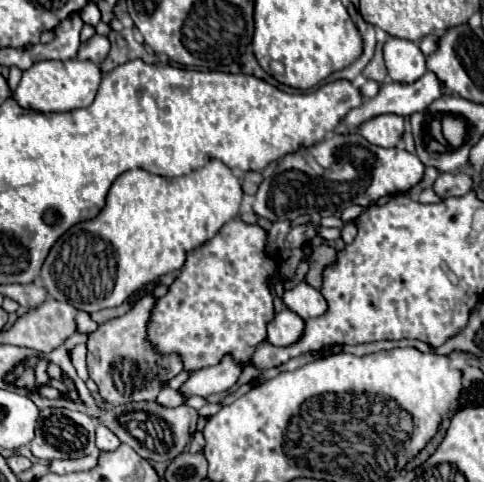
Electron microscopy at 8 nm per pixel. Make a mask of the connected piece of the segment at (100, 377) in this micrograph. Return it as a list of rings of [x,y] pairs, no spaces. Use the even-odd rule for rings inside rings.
[[[147,294],[143,296],[125,316],[109,320],[99,326],[97,332],[89,334],[87,342],[87,368],[89,378],[99,386],[99,394],[103,400],[111,404],[127,404],[127,402],[141,402],[141,400],[155,400],[159,392],[165,388],[165,382],[173,380],[179,372],[183,372],[183,358],[179,354],[161,354],[157,348],[147,340],[147,328],[151,320],[151,312],[157,306],[157,296]]]

